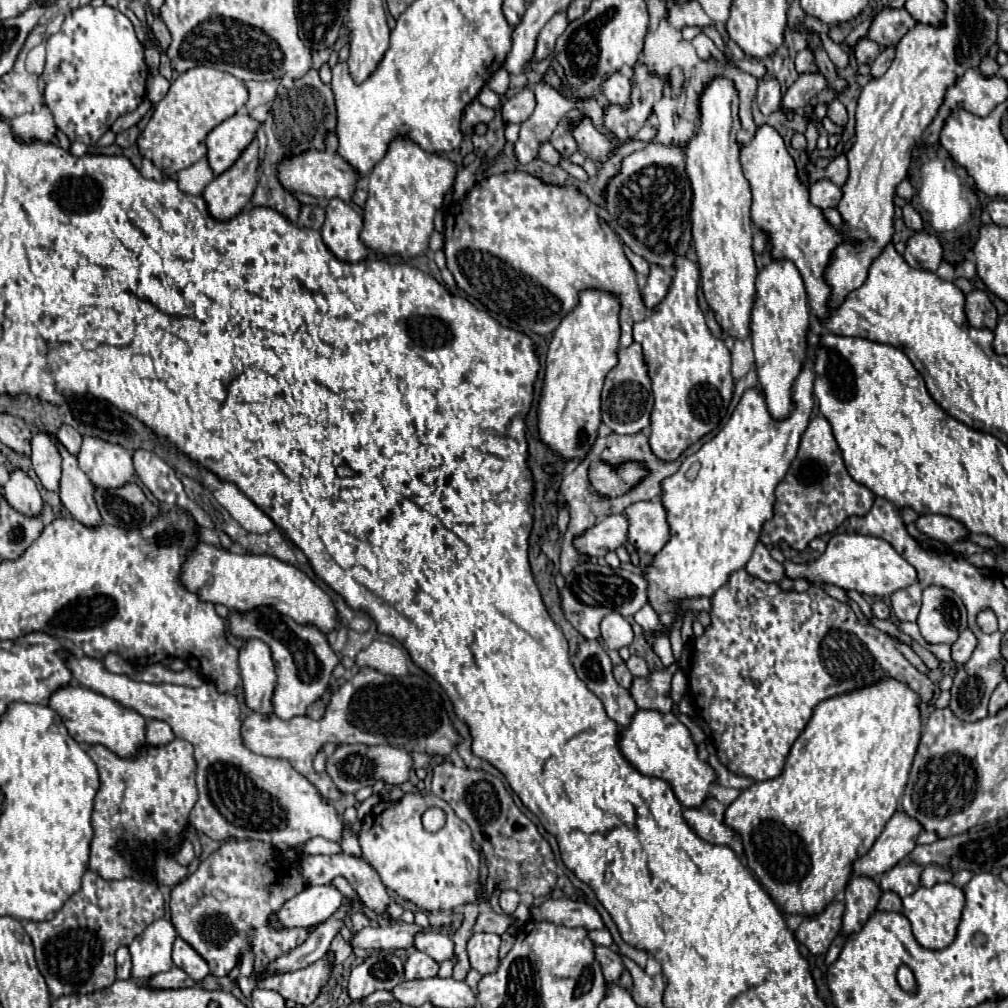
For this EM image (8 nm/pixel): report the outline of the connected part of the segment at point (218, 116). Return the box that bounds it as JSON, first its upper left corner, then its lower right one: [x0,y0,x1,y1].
[137,66,247,176]

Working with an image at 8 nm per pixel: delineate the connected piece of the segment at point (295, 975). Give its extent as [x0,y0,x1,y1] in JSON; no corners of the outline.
[257,954,331,1006]

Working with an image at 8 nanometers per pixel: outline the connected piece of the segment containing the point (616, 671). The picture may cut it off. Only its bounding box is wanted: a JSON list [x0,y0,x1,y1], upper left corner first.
[613,664,633,688]

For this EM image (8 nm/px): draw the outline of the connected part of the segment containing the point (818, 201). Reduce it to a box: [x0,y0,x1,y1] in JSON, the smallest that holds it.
[809,178,843,210]

